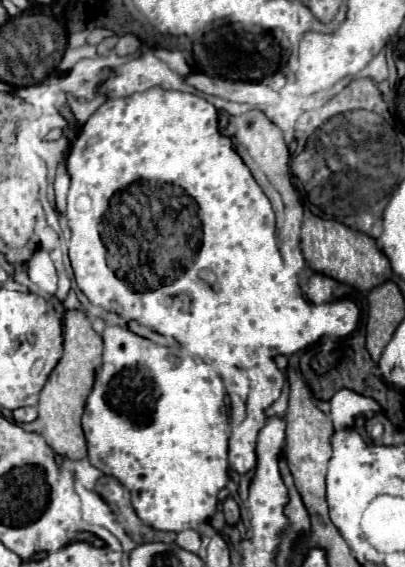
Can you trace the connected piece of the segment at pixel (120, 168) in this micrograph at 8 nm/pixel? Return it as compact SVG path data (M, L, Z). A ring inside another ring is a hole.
M159 86L147 92L137 92L129 98L107 100L81 128L67 158L67 172L71 176L71 188L67 194L65 216L71 228L69 258L75 272L79 290L89 298L93 306L101 306L107 312L115 312L125 320L137 320L139 324L177 338L189 352L195 352L203 362L211 364L225 384L231 396L231 440L229 440L229 466L237 474L247 474L257 464L255 444L257 434L265 426L265 410L279 398L283 388L283 374L275 366L277 354L295 354L299 350L317 344L323 336L349 336L359 320L359 308L347 298L339 298L322 304L311 304L301 296L297 276L283 264L275 234L275 214L269 198L263 194L245 162L233 150L233 144L217 128L217 108L207 100L189 94L163 90ZM139 178L155 178L159 182L175 182L195 202L199 202L199 220L203 222L203 246L199 248L195 266L179 282L161 286L153 292L135 294L127 290L125 282L119 282L111 274L105 262L103 242L99 238L99 220L107 202L115 190L129 186Z

